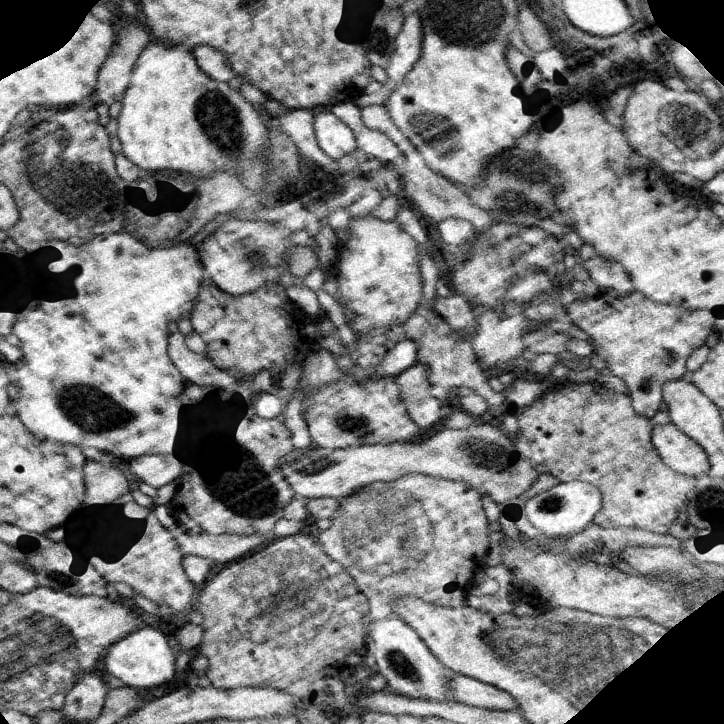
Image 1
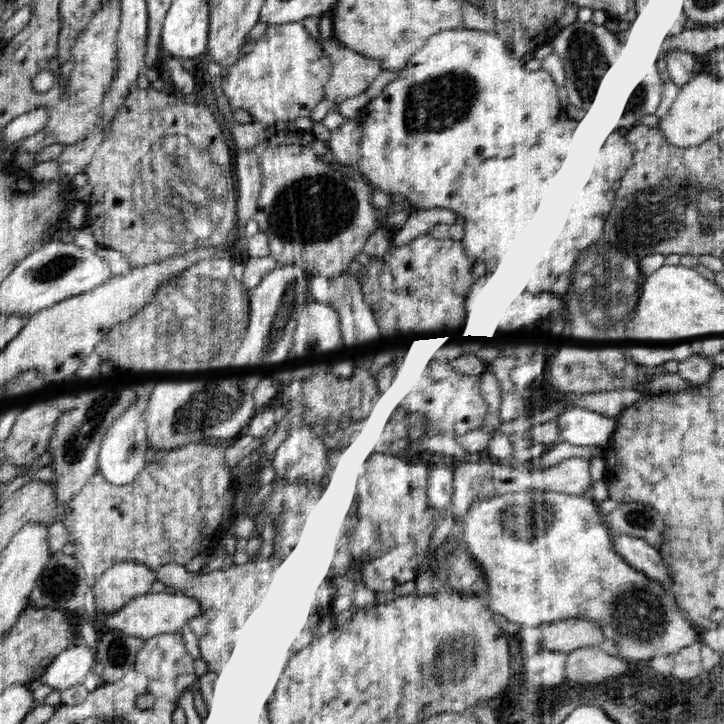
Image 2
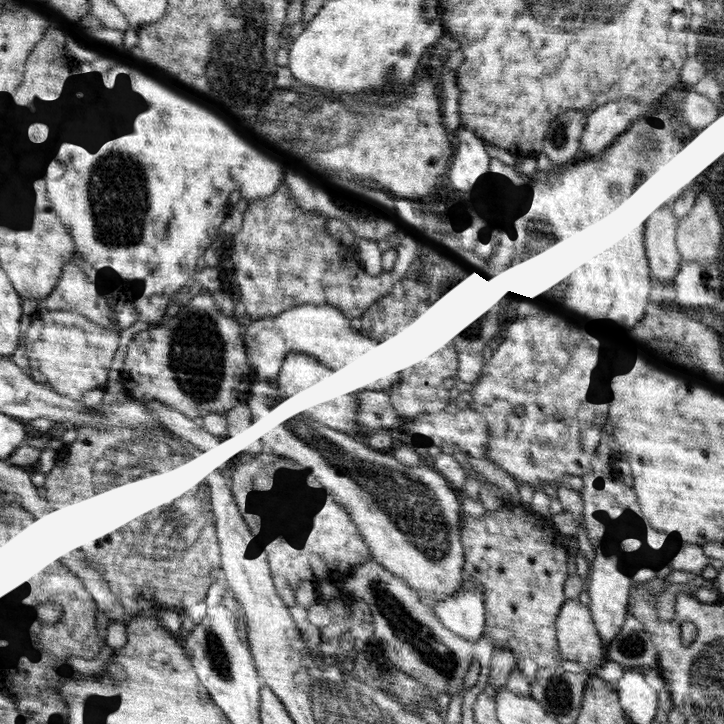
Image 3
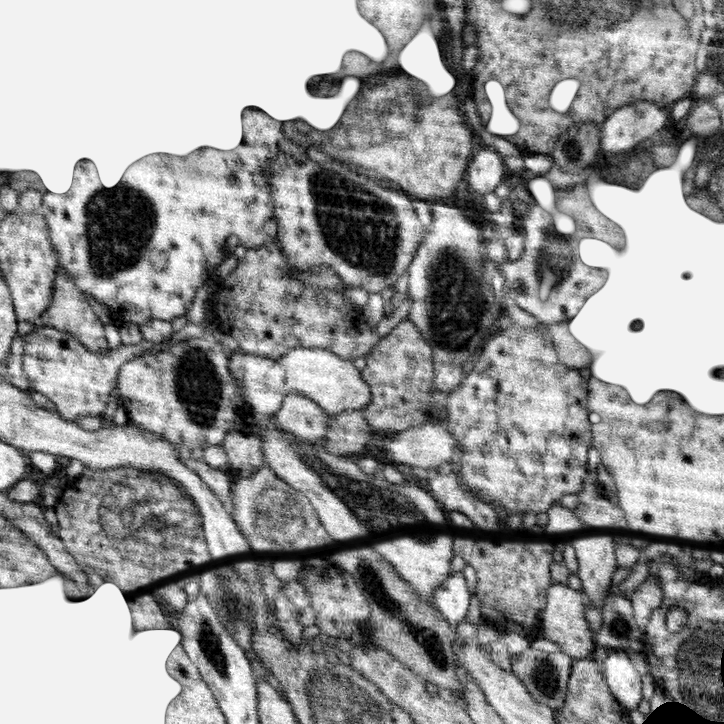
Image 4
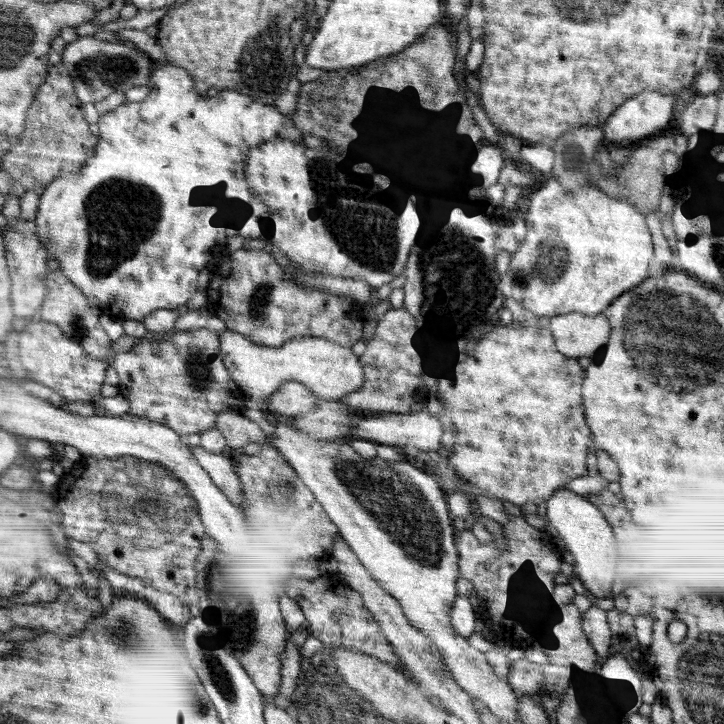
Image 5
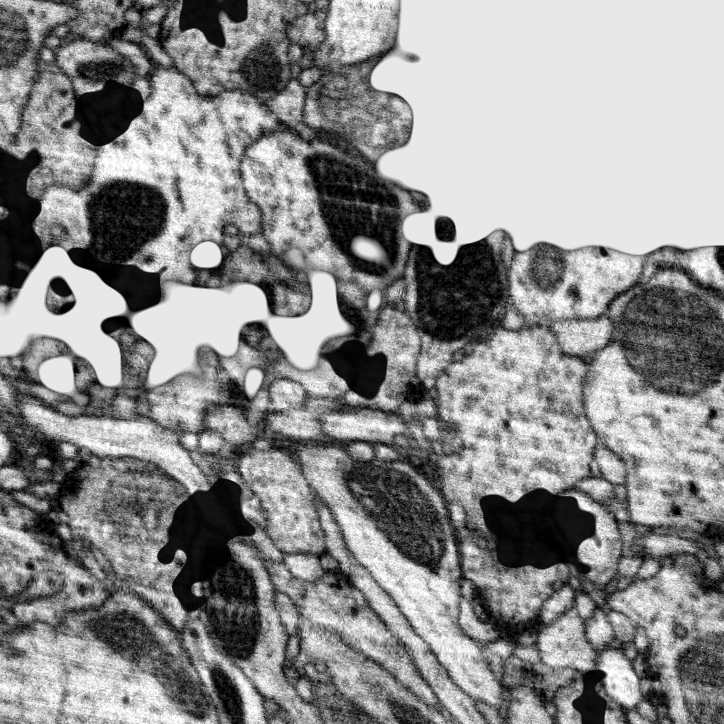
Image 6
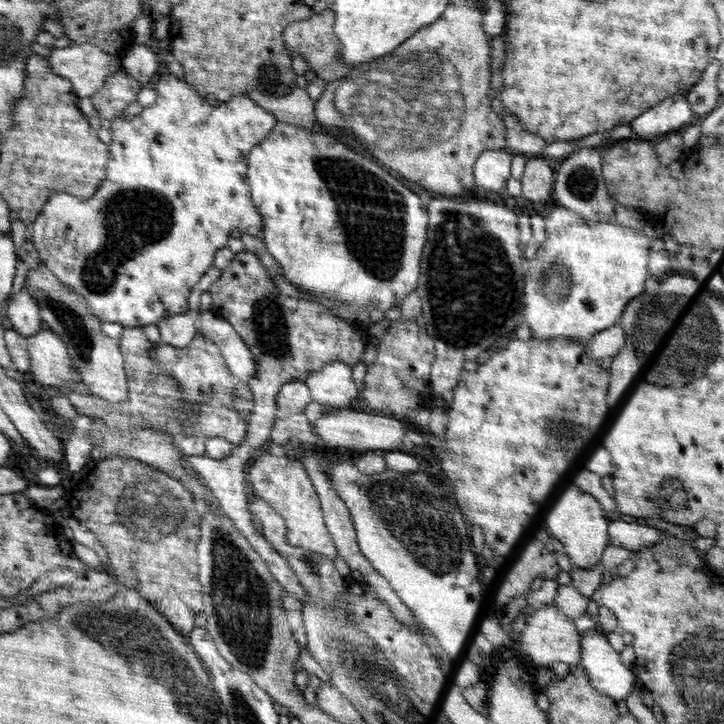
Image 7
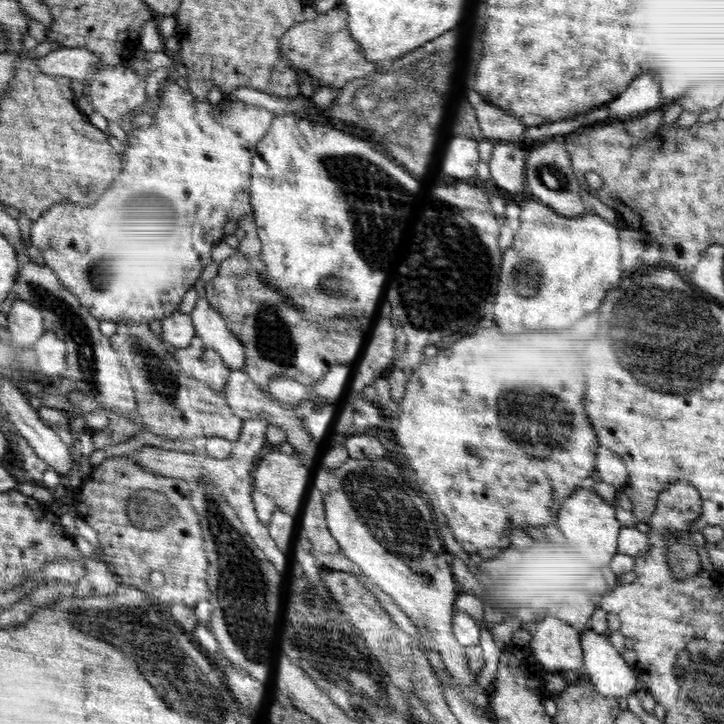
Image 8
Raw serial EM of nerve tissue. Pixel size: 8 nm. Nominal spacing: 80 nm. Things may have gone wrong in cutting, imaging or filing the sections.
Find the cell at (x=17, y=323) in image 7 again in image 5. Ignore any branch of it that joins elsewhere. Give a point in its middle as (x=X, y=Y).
(x=28, y=261)

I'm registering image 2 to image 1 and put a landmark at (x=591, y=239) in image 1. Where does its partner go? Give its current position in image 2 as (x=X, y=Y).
(x=381, y=620)

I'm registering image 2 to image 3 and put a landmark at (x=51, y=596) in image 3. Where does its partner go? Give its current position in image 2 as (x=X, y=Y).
(x=81, y=93)

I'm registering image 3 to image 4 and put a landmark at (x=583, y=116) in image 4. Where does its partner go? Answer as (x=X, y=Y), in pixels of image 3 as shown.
(x=572, y=110)

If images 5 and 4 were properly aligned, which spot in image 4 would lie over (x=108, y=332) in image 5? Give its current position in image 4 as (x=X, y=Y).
(x=109, y=340)

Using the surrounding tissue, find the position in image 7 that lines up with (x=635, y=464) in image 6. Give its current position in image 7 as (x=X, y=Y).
(x=615, y=452)

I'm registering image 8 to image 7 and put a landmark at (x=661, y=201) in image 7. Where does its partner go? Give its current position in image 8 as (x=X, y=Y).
(x=637, y=191)

